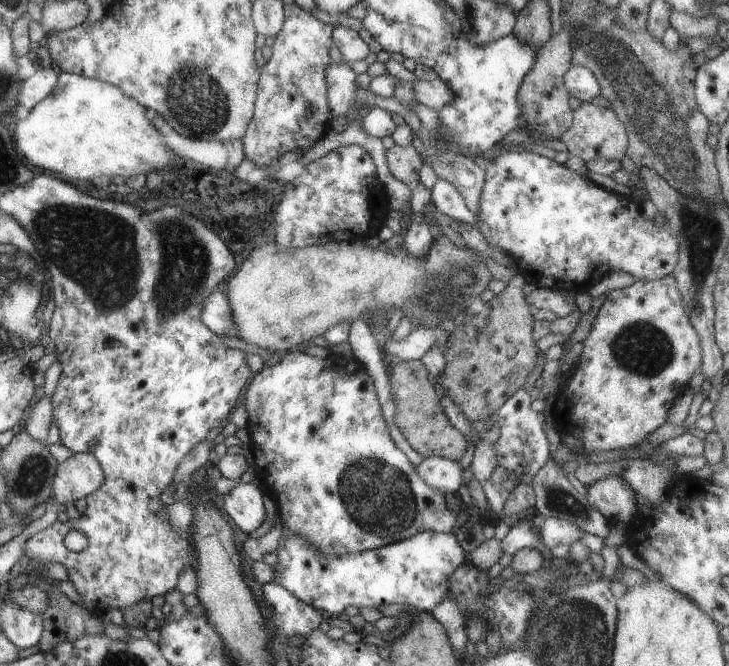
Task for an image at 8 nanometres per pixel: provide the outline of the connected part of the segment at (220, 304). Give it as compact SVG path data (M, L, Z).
M217 287L205 299L201 311L201 322L216 335L236 336L236 326L225 293Z

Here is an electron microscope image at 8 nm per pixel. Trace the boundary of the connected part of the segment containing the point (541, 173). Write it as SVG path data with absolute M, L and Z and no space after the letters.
M510 150L485 162L484 181L474 214L476 228L484 240L513 260L517 273L529 284L553 290L588 292L588 286L612 271L631 274L633 280L655 281L671 275L678 261L676 234L665 224L659 226L642 213L640 203L630 196L603 189L553 159L531 151Z

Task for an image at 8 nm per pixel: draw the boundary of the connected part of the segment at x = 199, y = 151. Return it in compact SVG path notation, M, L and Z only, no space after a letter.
M148 108L145 117L151 125L160 132L161 140L181 159L193 160L200 164L204 170L223 170L227 162L227 150L221 141L209 139L196 139L178 135L166 122L161 114Z

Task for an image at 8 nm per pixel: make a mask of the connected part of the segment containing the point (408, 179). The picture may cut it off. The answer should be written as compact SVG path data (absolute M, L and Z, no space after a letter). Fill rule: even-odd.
M397 143L385 151L389 172L408 186L419 182L422 161L419 153L411 145L400 147Z

